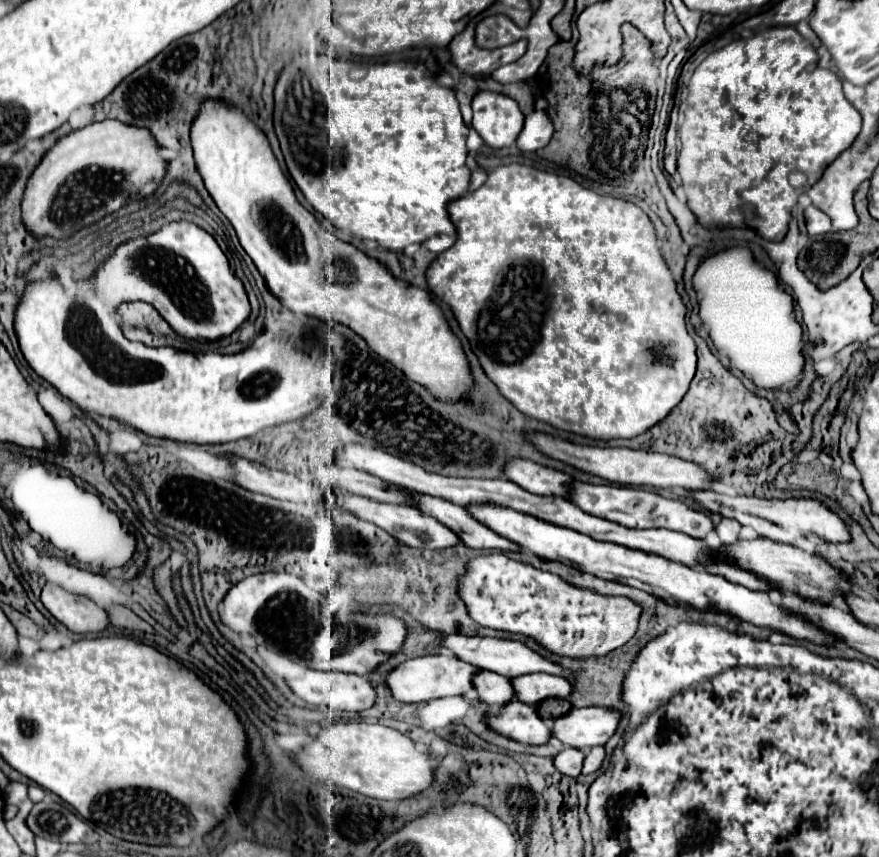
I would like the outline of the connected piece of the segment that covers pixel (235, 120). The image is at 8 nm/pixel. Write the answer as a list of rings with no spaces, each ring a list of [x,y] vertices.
[[[202,101],[194,127],[190,129],[196,169],[204,179],[204,187],[228,217],[244,251],[252,257],[260,275],[266,279],[270,291],[280,299],[284,307],[294,313],[310,317],[332,319],[340,325],[350,327],[360,335],[366,345],[396,369],[402,369],[410,381],[430,389],[430,395],[438,401],[466,401],[474,389],[474,375],[470,371],[468,357],[462,349],[460,339],[452,333],[442,309],[432,301],[430,293],[414,287],[406,281],[392,277],[386,265],[364,255],[354,245],[340,241],[332,235],[308,209],[304,209],[294,195],[294,189],[282,173],[266,135],[254,125],[246,113],[230,109],[230,105],[214,105],[214,101]]]

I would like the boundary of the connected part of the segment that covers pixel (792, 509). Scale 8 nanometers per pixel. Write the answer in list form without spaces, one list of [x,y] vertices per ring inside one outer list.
[[[698,491],[696,501],[704,509],[716,511],[722,517],[736,519],[740,525],[748,525],[758,535],[778,543],[794,545],[796,539],[806,539],[810,533],[826,543],[848,543],[852,539],[844,519],[840,519],[832,509],[828,509],[822,501],[816,499],[758,499],[758,497],[740,497],[740,495],[730,497],[714,491]]]

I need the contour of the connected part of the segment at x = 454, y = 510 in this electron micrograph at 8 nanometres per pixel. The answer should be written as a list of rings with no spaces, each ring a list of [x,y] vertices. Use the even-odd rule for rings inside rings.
[[[416,491],[412,493],[416,507],[422,513],[430,513],[438,521],[442,521],[446,527],[450,527],[462,541],[464,545],[472,549],[498,549],[498,551],[520,551],[520,545],[498,535],[496,531],[488,529],[474,517],[470,517],[468,509],[458,507],[446,499],[432,497],[432,495],[418,495]]]

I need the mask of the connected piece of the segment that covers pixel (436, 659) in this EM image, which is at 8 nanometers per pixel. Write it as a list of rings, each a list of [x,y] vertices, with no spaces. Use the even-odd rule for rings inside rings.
[[[424,655],[398,665],[388,675],[388,687],[392,695],[402,703],[422,703],[422,701],[432,701],[432,699],[450,697],[450,695],[464,695],[474,687],[472,679],[480,671],[482,669],[464,663],[454,655]]]

